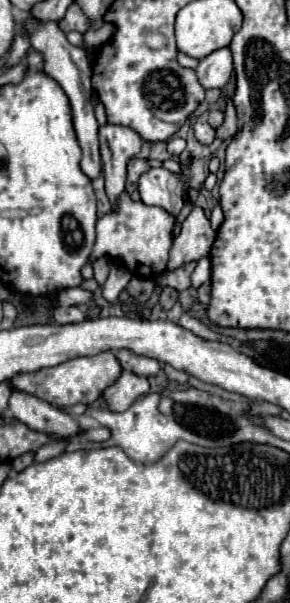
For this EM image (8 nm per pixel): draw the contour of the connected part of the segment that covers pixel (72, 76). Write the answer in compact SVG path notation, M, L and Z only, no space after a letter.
M22 19L22 25L26 25L28 33L30 33L30 41L32 47L42 53L44 57L44 65L42 65L42 73L46 73L48 77L52 77L68 95L70 99L70 109L72 109L72 123L74 123L74 131L76 131L76 139L78 145L82 149L82 173L90 179L96 179L102 173L102 161L100 161L100 145L98 145L98 123L94 117L94 105L92 105L92 85L90 85L90 77L92 77L92 63L88 53L82 47L74 47L68 43L66 35L58 29L58 23L36 23L34 19Z

